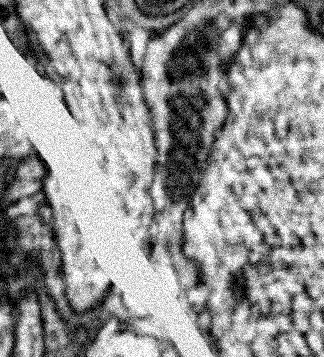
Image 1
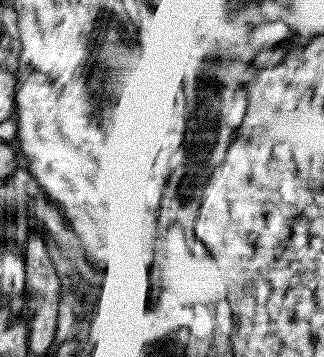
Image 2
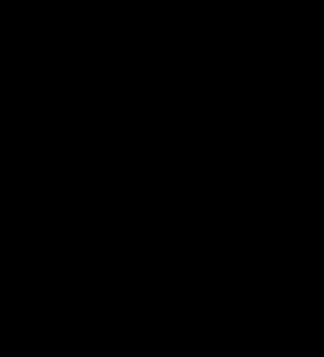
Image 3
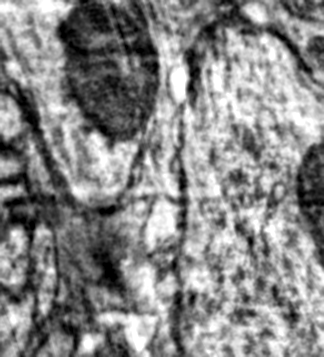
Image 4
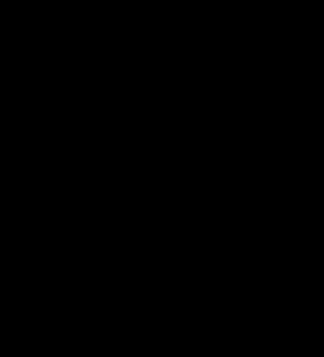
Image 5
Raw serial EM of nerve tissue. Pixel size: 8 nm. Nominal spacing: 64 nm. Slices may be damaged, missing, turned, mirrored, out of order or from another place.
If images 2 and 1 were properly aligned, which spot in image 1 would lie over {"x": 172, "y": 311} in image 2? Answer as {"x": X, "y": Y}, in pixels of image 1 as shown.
{"x": 116, "y": 332}

